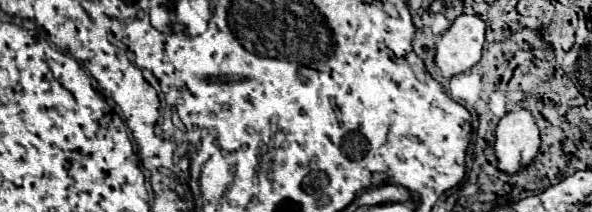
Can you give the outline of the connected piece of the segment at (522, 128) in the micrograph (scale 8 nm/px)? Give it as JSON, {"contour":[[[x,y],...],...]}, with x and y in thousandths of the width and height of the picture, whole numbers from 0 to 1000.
{"contour":[[[872,509],[851,538],[838,594],[838,745],[848,811],[868,821],[895,783],[912,698],[912,623],[895,519]]]}

